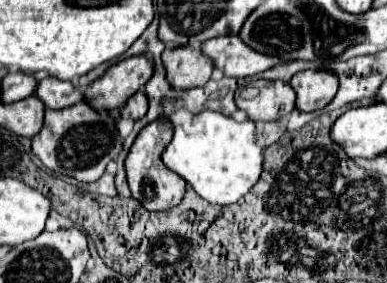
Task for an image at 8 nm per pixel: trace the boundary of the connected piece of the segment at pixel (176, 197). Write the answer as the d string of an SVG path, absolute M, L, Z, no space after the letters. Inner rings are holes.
M159 118L151 124L147 124L135 138L135 142L125 158L127 184L131 190L131 196L149 212L171 210L185 196L185 180L161 164L161 152L167 146L167 142L171 142L171 134L173 134L173 124L167 118Z

